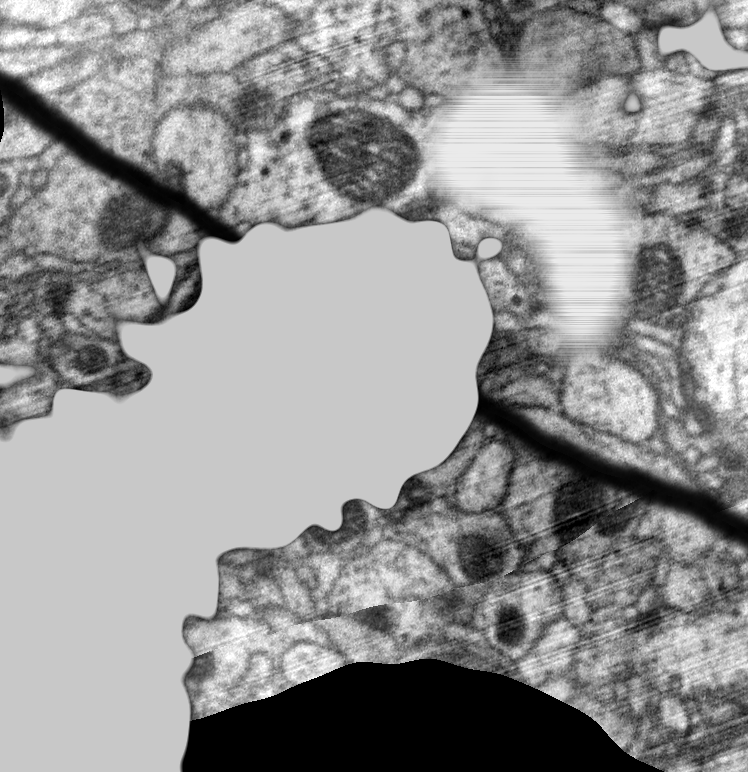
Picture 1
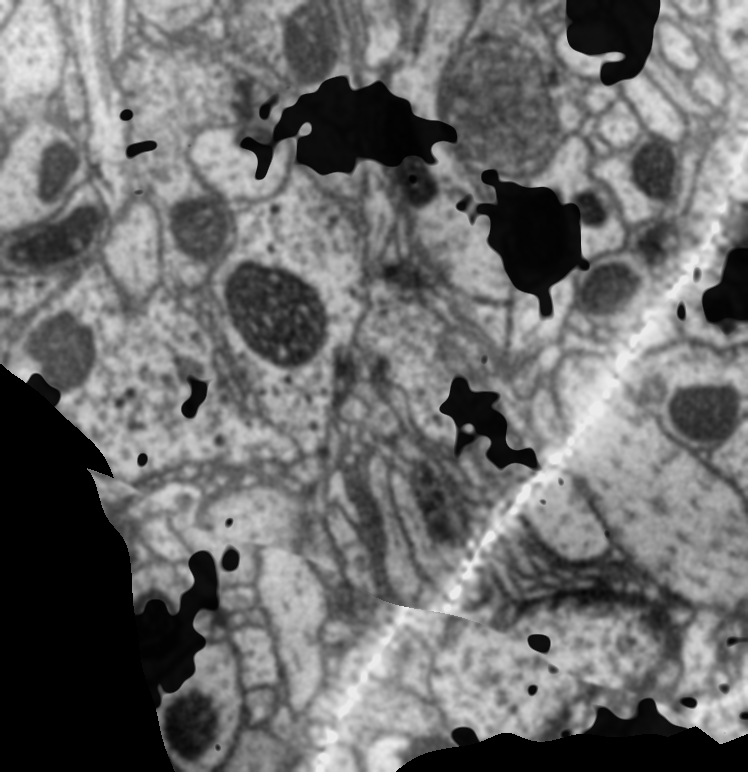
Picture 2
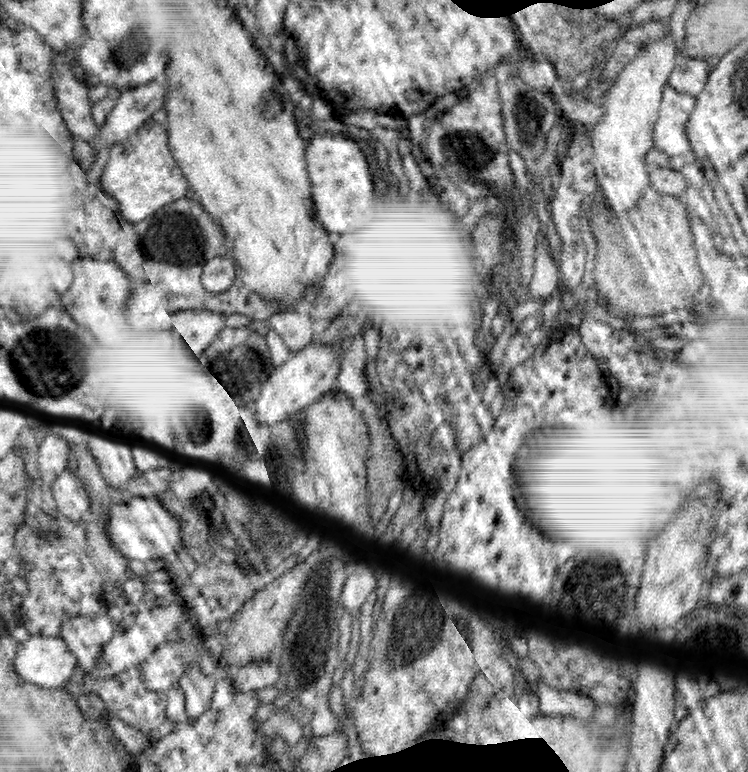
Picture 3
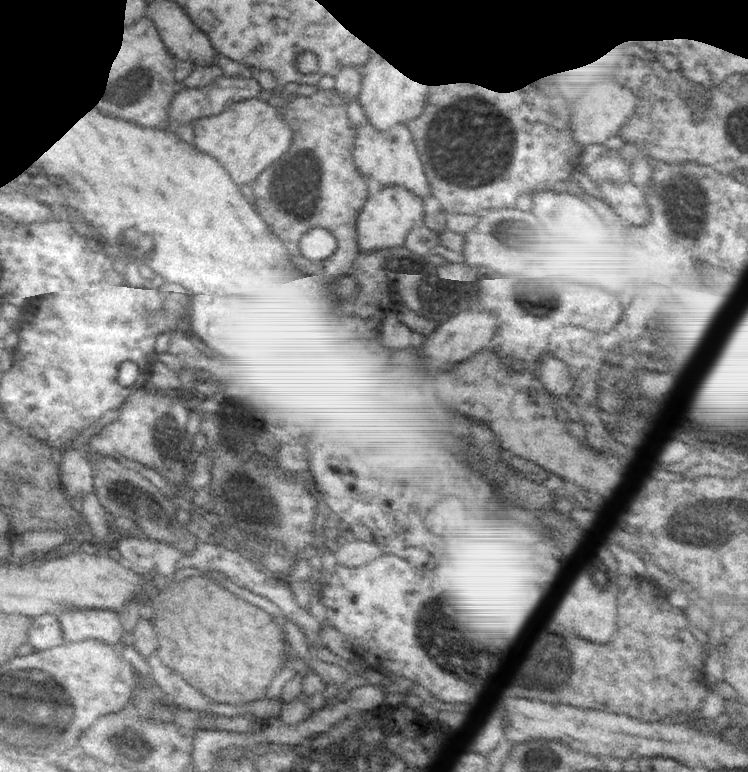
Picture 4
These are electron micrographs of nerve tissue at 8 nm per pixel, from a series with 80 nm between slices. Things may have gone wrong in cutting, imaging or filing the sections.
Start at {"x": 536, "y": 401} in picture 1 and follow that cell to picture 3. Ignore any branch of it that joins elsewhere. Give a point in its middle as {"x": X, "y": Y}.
{"x": 338, "y": 288}

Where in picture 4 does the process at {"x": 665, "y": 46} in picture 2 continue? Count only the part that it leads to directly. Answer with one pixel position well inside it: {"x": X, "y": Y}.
{"x": 628, "y": 201}

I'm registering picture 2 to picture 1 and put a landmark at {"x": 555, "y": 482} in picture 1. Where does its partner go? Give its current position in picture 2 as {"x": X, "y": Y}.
{"x": 665, "y": 400}

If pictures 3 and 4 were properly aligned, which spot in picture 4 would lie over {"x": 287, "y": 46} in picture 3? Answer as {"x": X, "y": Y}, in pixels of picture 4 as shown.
{"x": 77, "y": 242}

